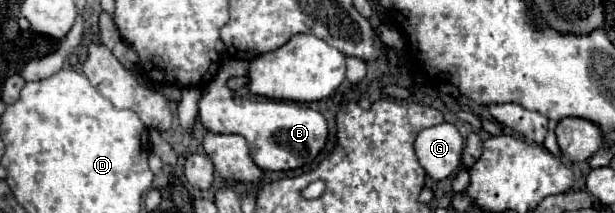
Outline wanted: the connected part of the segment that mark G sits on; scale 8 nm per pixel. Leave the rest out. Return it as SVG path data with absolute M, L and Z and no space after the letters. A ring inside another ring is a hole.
M446 121L416 135L416 157L434 181L446 179L458 169L462 149L464 137L456 125Z

